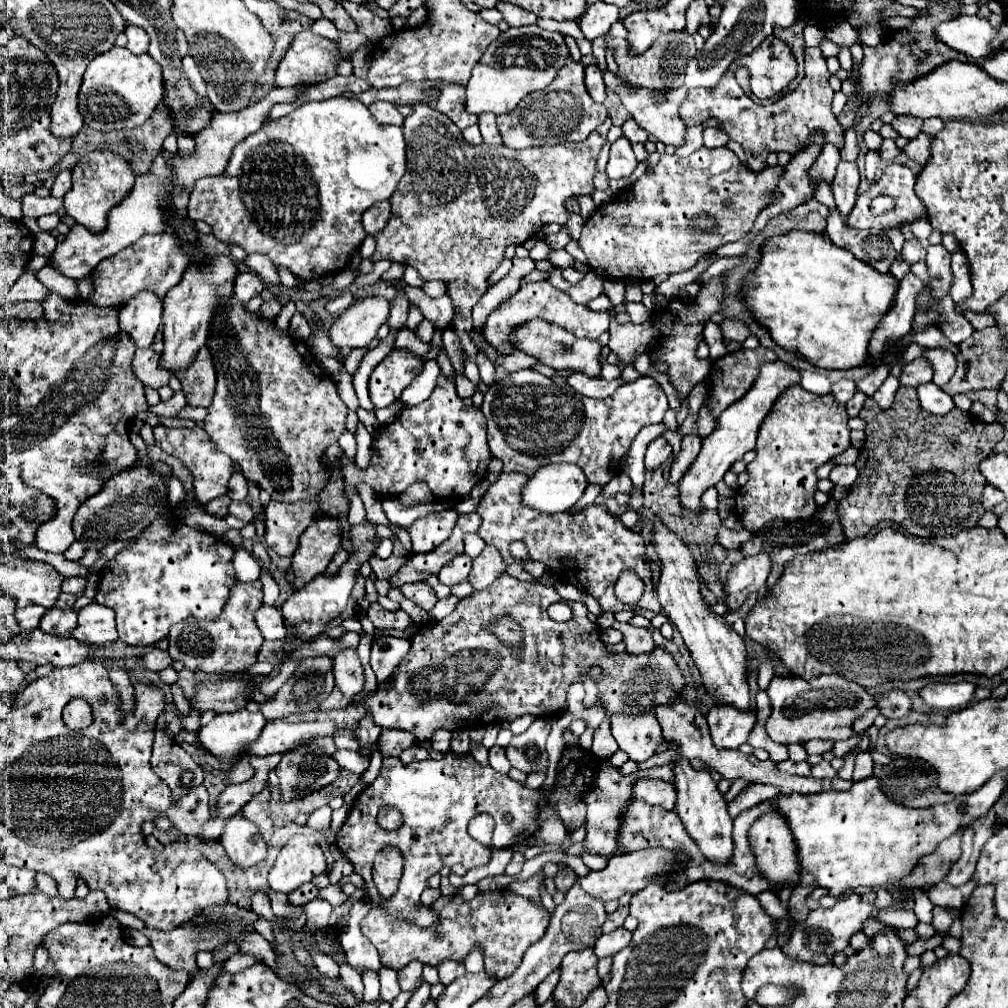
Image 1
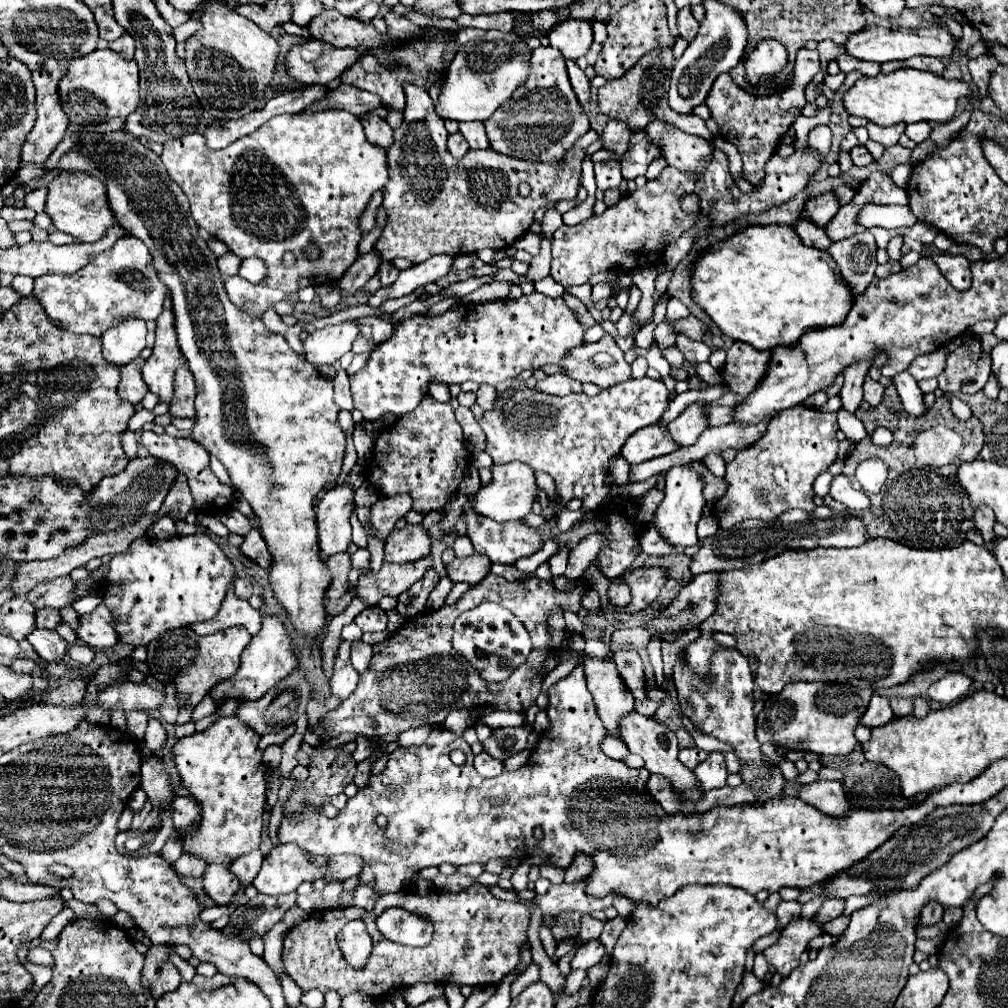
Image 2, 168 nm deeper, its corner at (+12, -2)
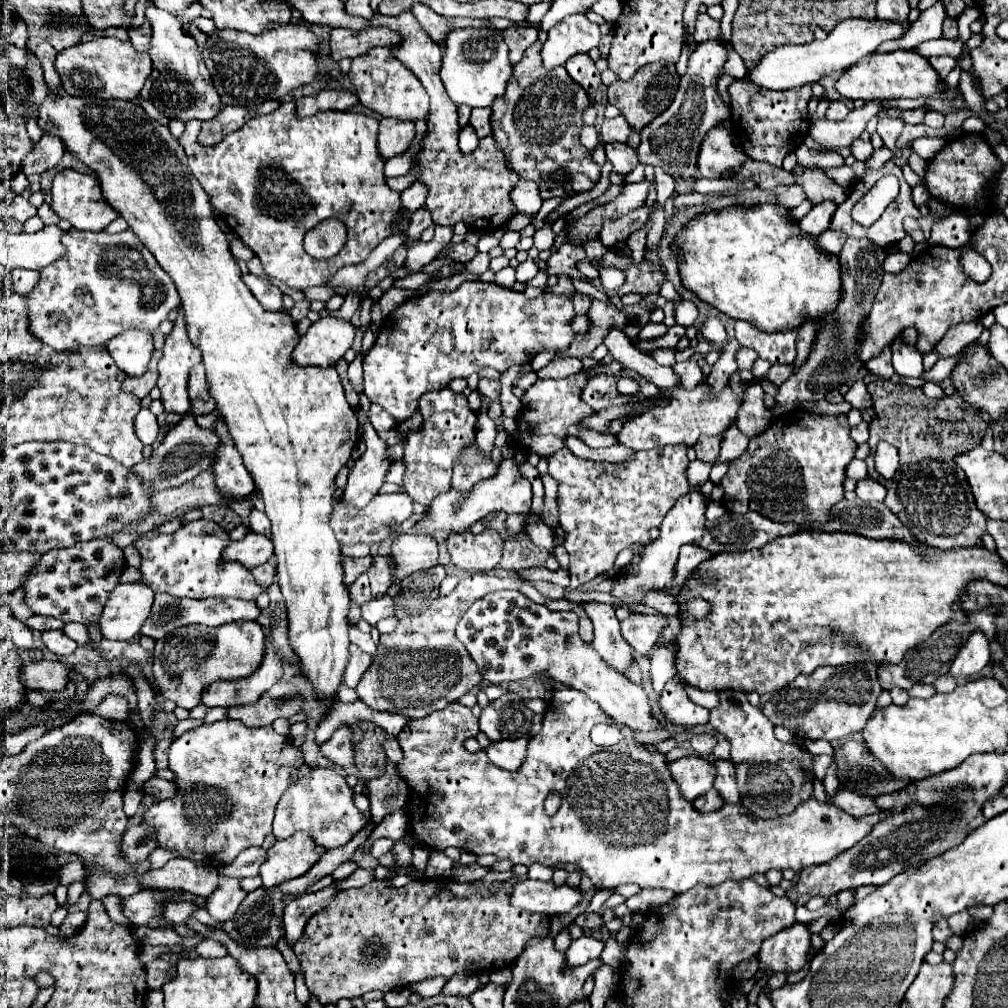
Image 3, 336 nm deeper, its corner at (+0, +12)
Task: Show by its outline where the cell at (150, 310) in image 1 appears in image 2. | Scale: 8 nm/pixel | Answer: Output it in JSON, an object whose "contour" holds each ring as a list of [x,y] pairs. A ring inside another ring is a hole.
{"contour":[[[126,320],[110,328],[102,336],[102,356],[112,366],[126,366],[146,348],[146,324],[142,320]]]}

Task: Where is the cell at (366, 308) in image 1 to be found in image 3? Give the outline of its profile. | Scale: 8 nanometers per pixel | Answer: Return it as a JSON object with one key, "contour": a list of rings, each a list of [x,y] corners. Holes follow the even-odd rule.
{"contour":[[[322,318],[314,322],[294,348],[294,360],[310,366],[332,366],[352,346],[356,328],[342,318]]]}

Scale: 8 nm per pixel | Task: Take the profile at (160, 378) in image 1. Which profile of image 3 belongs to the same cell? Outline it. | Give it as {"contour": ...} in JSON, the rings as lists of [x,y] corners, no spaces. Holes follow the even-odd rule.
{"contour":[[[154,352],[154,358],[152,358],[152,362],[150,362],[148,372],[142,374],[140,378],[130,378],[130,376],[128,376],[128,378],[124,380],[124,384],[122,384],[122,388],[124,388],[126,392],[132,392],[132,394],[138,396],[138,398],[148,396],[150,390],[156,386],[156,380],[158,380],[156,362],[158,362],[158,352]]]}

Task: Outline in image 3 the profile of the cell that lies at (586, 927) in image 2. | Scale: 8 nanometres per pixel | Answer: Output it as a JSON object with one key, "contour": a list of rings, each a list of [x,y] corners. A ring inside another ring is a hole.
{"contour":[[[582,914],[574,920],[578,926],[582,926],[584,930],[594,930],[594,928],[600,928],[604,922],[602,922],[602,916],[600,914]]]}

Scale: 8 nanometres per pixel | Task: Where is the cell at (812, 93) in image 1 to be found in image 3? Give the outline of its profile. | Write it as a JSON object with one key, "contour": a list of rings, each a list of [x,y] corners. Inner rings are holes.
{"contour":[[[734,80],[728,86],[728,94],[730,94],[730,108],[734,112],[730,124],[734,134],[740,138],[746,156],[780,168],[784,156],[794,152],[804,142],[810,130],[808,100],[812,96],[812,88],[800,86],[796,90],[772,92],[772,90],[764,90],[762,86],[756,86],[754,82]]]}

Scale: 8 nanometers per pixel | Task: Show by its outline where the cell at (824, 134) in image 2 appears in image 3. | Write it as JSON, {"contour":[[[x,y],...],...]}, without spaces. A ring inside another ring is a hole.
{"contour":[[[832,102],[830,108],[826,110],[828,120],[844,120],[848,116],[848,108],[844,102]]]}

